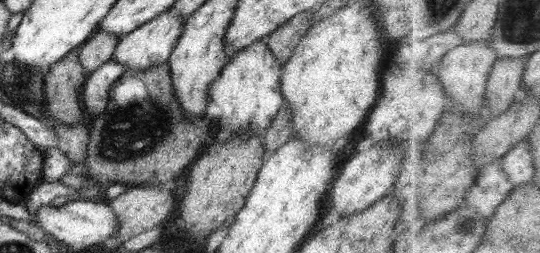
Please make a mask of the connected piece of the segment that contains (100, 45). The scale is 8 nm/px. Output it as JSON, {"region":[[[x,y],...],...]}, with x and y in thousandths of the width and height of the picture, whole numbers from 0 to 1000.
{"region":[[[180,119],[150,178],[144,221],[161,296],[172,289],[189,249],[198,249],[207,233],[222,150],[213,134]]]}

